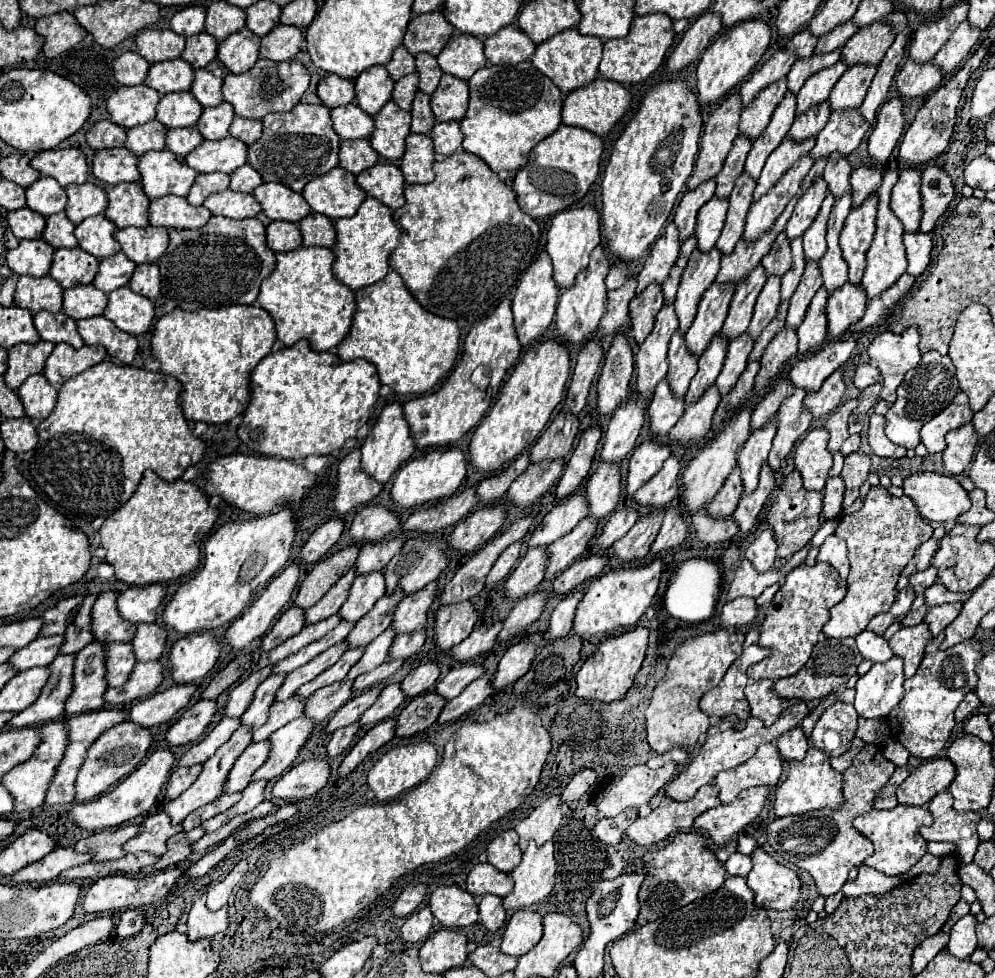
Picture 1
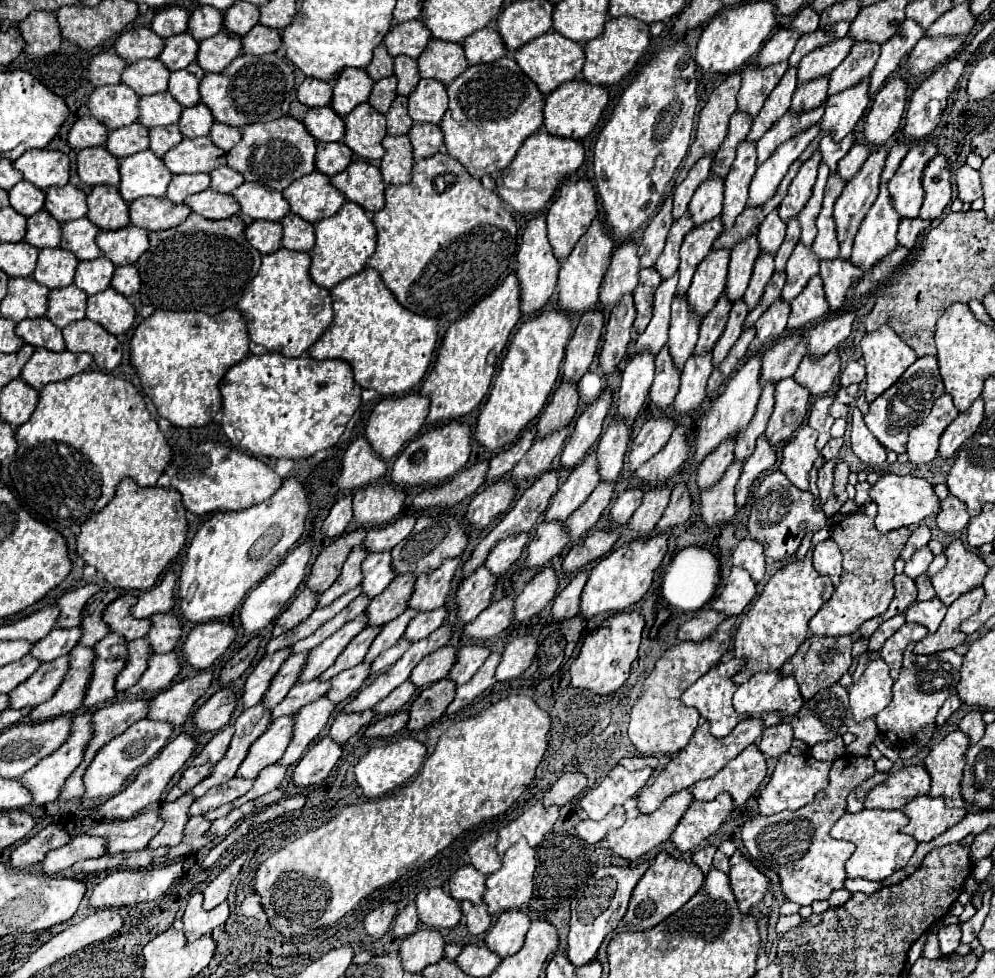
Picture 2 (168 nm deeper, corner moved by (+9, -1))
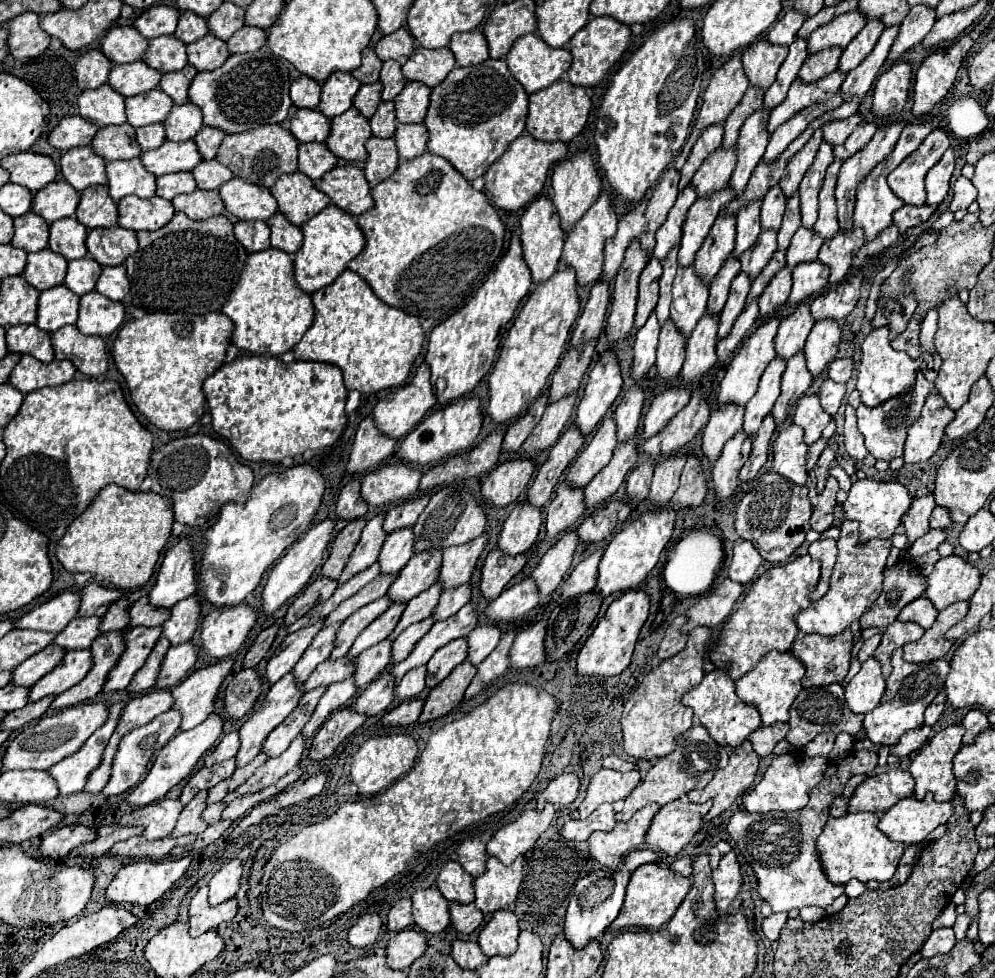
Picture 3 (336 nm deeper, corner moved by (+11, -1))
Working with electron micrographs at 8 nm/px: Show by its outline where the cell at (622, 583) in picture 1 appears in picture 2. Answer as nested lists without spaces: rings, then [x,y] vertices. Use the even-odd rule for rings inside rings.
[[[667,533],[649,535],[649,537],[645,537],[645,541],[629,541],[623,547],[605,555],[591,569],[589,581],[581,595],[579,615],[585,619],[591,619],[591,617],[595,617],[599,613],[607,613],[607,611],[619,613],[619,611],[629,609],[633,603],[641,601],[641,597],[647,593],[647,589],[653,581],[655,569],[659,567],[659,563],[663,561],[663,557],[667,553],[667,539],[669,539]]]

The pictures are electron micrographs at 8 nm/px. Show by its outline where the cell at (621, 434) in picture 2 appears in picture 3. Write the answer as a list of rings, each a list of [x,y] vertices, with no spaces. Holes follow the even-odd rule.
[[[639,387],[629,389],[623,399],[619,401],[619,405],[615,407],[613,419],[617,423],[617,441],[625,443],[631,441],[637,433],[639,427],[639,417],[641,417],[641,407],[643,407],[643,391]]]

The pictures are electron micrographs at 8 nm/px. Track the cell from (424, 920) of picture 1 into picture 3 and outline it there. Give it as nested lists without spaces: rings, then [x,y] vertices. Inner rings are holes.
[[[401,899],[395,903],[395,907],[389,911],[387,917],[387,929],[389,931],[403,931],[413,925],[413,915],[411,915],[411,899]]]

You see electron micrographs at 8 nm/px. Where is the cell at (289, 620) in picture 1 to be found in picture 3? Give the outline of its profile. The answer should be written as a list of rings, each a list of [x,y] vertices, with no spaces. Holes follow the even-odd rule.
[[[317,577],[311,585],[305,587],[305,591],[289,605],[287,615],[285,615],[285,625],[295,623],[297,619],[301,619],[305,613],[309,613],[313,607],[325,603],[333,591],[337,589],[337,581],[327,579],[327,577]]]

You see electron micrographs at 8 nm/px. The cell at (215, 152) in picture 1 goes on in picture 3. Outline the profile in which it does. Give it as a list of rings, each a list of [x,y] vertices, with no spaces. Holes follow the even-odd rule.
[[[193,139],[187,141],[165,141],[159,149],[141,153],[143,165],[153,175],[167,175],[167,173],[179,173],[179,171],[193,171],[203,157],[199,155],[199,149]]]

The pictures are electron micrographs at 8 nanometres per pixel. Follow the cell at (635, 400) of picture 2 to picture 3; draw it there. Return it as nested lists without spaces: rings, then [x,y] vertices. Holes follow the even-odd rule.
[[[655,313],[647,319],[647,323],[637,331],[635,345],[633,345],[633,365],[631,365],[631,379],[635,383],[643,381],[649,369],[655,365],[655,349],[657,349],[657,337],[659,337],[659,323]]]

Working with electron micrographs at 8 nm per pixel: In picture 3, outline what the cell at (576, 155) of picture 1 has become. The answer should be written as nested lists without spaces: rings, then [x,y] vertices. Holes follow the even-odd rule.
[[[523,133],[509,145],[505,155],[489,167],[489,173],[483,175],[487,193],[491,195],[493,203],[505,211],[525,209],[533,199],[541,195],[545,179],[547,179],[547,171],[559,161],[563,161],[565,157],[567,157],[565,143],[539,141],[539,139],[533,139],[529,133]]]

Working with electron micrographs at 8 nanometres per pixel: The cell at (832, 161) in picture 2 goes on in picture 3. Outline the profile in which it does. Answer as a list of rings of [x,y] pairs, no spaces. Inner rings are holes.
[[[851,115],[849,119],[841,119],[841,121],[831,121],[827,125],[823,125],[823,139],[835,147],[835,145],[843,145],[843,141],[853,133],[853,129],[861,123],[859,115]]]

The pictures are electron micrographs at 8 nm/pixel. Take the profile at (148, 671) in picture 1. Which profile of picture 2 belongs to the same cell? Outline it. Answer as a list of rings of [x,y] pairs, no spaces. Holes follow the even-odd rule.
[[[175,651],[163,653],[163,655],[153,655],[149,659],[149,669],[143,673],[139,683],[127,691],[127,695],[153,695],[171,685],[171,681],[177,677],[181,671],[181,663]]]

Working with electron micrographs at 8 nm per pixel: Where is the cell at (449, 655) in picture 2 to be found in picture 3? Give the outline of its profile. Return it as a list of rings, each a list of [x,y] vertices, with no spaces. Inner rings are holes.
[[[455,639],[451,643],[447,643],[445,647],[437,649],[435,655],[429,659],[427,667],[427,689],[433,689],[435,685],[439,685],[459,663],[463,663],[467,659],[467,639]]]

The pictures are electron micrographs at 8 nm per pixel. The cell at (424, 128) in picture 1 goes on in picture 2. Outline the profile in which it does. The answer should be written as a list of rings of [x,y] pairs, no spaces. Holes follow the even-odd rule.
[[[395,97],[385,117],[387,117],[387,135],[407,135],[413,125],[407,113],[407,97]]]

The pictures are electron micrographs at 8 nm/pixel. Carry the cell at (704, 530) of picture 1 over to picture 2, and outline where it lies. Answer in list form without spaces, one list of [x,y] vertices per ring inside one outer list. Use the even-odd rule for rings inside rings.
[[[733,461],[729,465],[729,471],[725,471],[725,477],[721,477],[721,481],[713,489],[701,491],[701,513],[703,521],[709,527],[721,525],[735,515],[735,485],[739,481],[741,467],[741,461]]]

